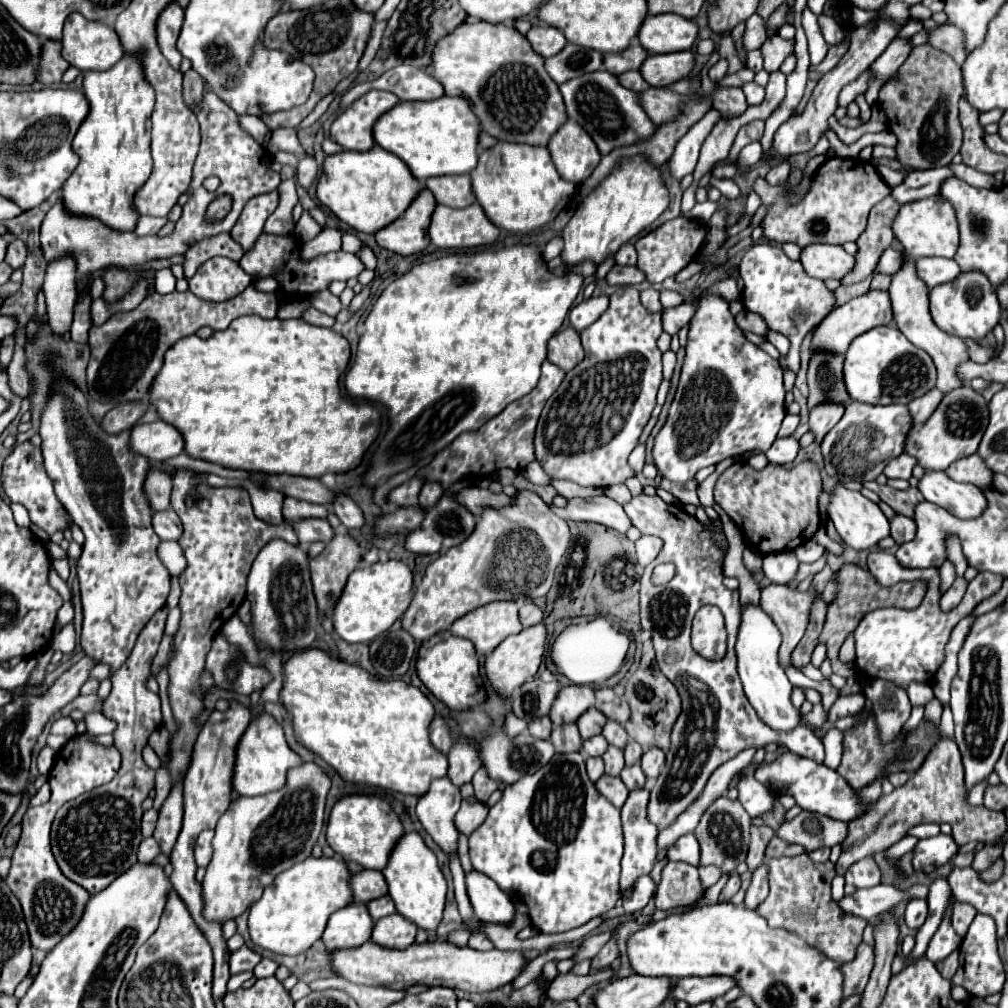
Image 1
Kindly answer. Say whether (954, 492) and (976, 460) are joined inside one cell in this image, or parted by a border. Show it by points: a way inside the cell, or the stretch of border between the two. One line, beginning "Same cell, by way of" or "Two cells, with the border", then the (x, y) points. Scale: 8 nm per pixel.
Two cells, with the border (945, 470), (945, 472), (954, 481), (972, 484), (983, 490)

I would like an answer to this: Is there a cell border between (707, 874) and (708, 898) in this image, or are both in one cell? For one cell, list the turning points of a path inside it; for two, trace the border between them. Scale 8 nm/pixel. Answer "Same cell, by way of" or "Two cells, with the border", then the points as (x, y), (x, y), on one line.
Two cells, with the border (704, 889), (708, 889), (709, 887), (712, 887), (714, 884), (716, 884), (719, 881), (721, 874)

